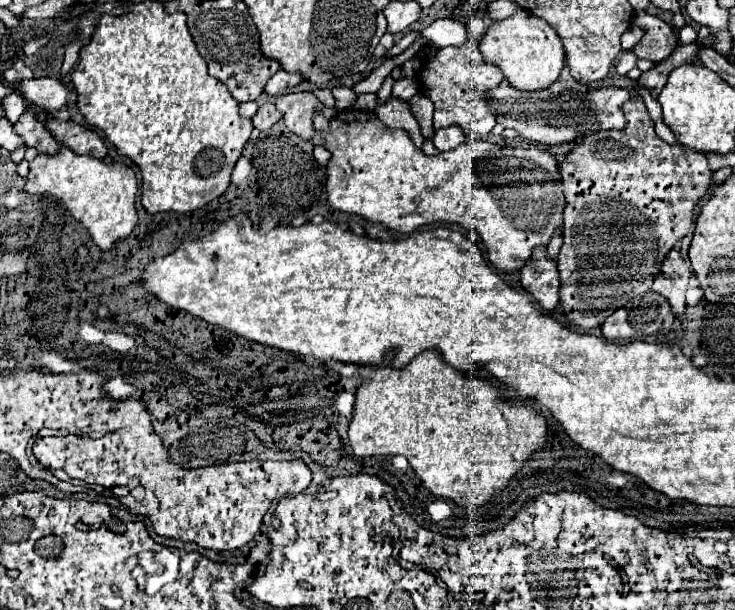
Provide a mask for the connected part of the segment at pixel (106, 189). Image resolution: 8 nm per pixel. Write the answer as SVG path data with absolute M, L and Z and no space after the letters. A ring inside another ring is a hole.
M60 145L56 155L38 153L36 159L30 161L30 173L24 189L28 193L48 193L58 197L70 209L74 219L90 231L92 239L102 251L108 251L114 241L128 237L138 223L134 207L138 181L134 171L120 161L104 163L102 159L84 157L66 145Z

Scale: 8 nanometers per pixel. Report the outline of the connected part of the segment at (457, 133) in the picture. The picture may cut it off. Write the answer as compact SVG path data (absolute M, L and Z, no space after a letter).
M446 127L446 129L438 129L434 133L434 147L438 151L456 149L464 141L466 141L464 139L464 131L460 131L460 127Z

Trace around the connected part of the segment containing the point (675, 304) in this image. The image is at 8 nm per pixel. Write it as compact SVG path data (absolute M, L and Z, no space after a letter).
M672 249L662 263L660 275L656 275L656 279L654 279L652 291L660 293L662 297L668 299L674 315L684 313L684 309L686 309L684 291L688 287L690 275L692 275L692 271L690 271L688 263L684 261L684 257L680 255L680 251Z

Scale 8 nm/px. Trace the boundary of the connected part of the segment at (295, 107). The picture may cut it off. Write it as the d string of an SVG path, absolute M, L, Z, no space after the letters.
M300 91L300 93L288 93L288 95L278 95L274 99L274 105L284 113L284 123L286 127L300 135L302 139L312 139L314 127L312 127L312 117L316 111L322 111L328 119L336 115L336 109L324 107L314 93L310 91Z

